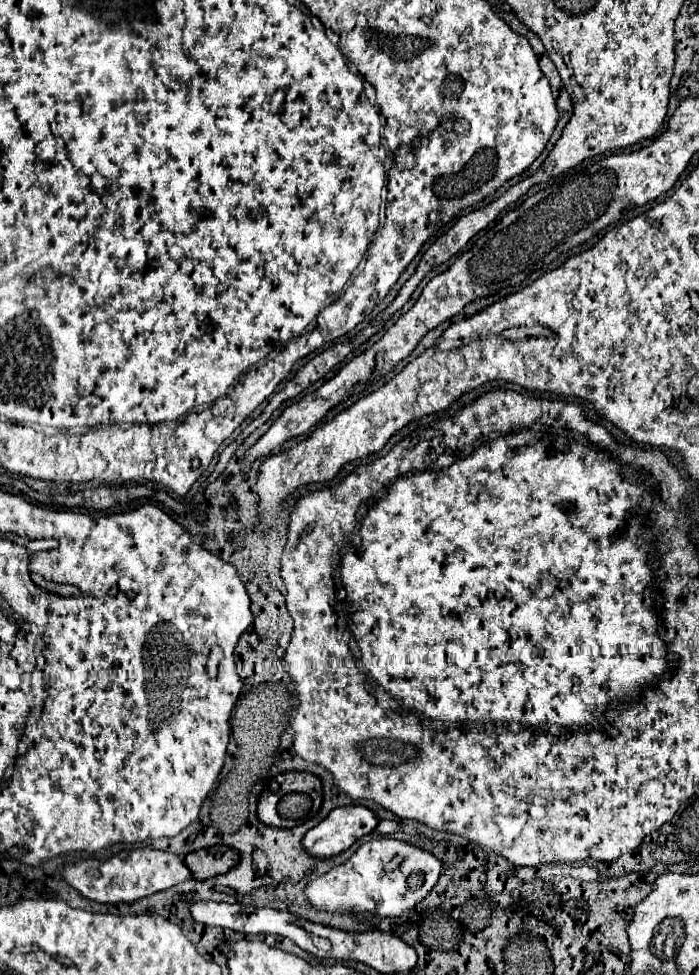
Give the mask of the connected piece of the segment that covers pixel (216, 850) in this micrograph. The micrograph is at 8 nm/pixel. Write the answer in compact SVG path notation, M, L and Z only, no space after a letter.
M227 845L205 847L185 857L185 865L191 869L193 877L199 881L223 875L237 863L239 863L239 853Z

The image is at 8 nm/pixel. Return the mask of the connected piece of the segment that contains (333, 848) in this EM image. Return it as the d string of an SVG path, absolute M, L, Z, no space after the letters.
M347 805L333 809L317 827L307 831L303 847L317 857L333 857L349 849L357 839L369 835L379 819L365 805Z

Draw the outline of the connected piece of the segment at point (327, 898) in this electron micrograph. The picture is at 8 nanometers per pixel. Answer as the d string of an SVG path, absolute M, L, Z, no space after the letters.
M371 839L363 843L347 863L333 867L323 877L305 887L305 895L313 907L329 913L375 913L379 917L399 917L411 911L435 887L443 869L431 851L399 839Z

